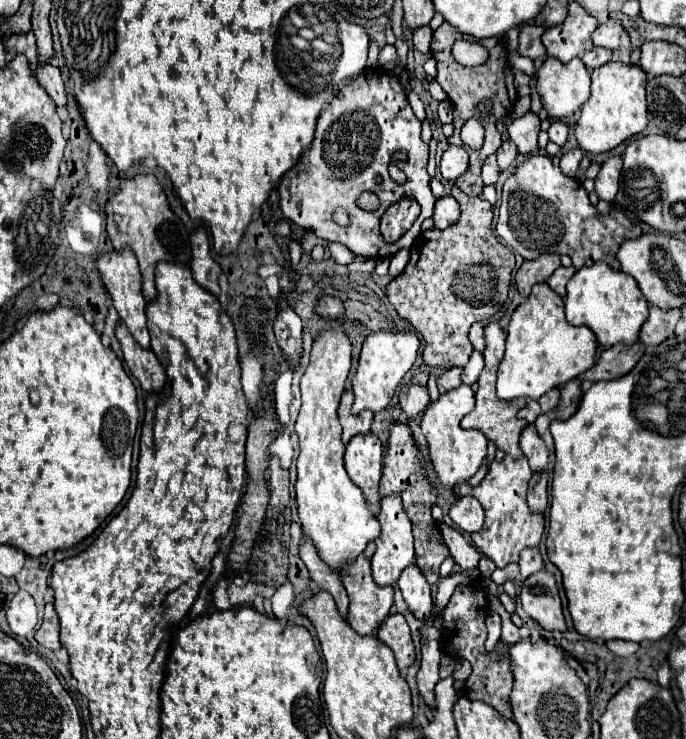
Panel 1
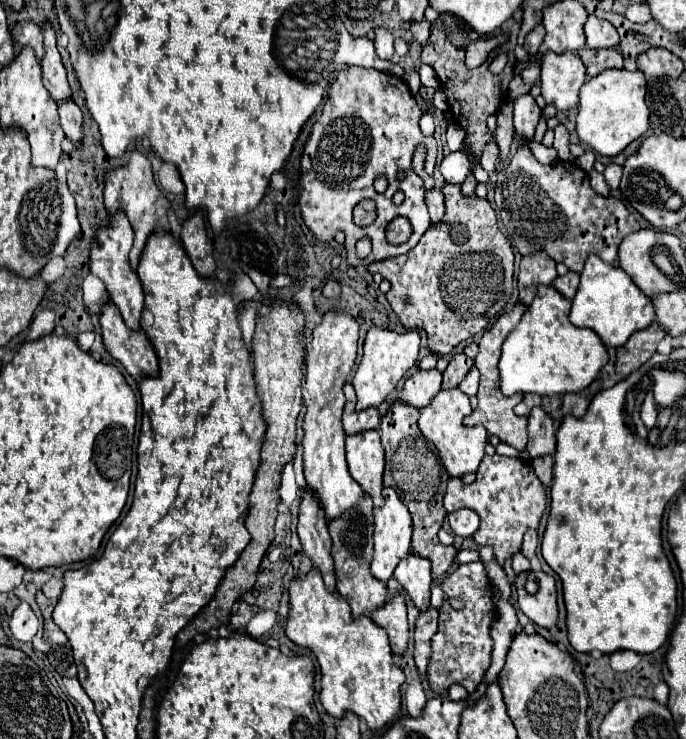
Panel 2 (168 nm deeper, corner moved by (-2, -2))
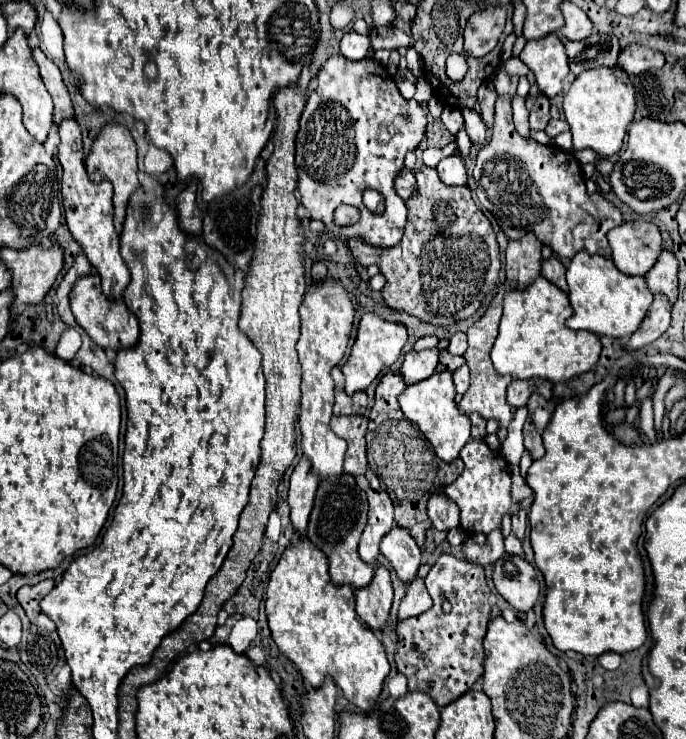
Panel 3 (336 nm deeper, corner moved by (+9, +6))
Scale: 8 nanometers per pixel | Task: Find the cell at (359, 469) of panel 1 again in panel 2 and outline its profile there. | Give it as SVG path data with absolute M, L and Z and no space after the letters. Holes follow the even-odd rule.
M365 430L353 436L347 436L345 440L347 444L347 458L349 458L349 472L353 476L355 482L359 482L359 486L365 490L365 494L371 496L375 506L383 506L385 498L381 494L383 490L383 466L385 466L385 450L381 446L379 440L379 432L377 430Z

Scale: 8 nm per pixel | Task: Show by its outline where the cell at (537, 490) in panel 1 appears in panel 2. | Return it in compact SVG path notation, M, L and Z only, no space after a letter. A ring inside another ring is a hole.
M541 456L539 460L535 458L535 460L531 462L531 466L533 466L535 474L539 476L541 484L543 484L545 488L549 488L549 486L551 486L551 480L553 480L553 456Z

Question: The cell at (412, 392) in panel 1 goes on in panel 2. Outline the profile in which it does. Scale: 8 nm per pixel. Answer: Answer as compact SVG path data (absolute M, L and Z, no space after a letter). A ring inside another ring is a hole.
M437 370L415 372L405 380L403 402L415 408L425 408L441 390L441 374Z

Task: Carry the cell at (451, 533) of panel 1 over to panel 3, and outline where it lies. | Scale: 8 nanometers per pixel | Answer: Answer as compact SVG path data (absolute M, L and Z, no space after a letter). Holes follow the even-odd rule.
M442 554L432 570L428 572L428 592L434 600L432 610L418 618L408 618L408 620L398 620L398 624L392 628L392 632L398 636L398 648L396 648L396 668L400 674L408 678L408 688L410 690L420 690L430 694L430 698L436 702L436 706L446 706L460 698L466 690L470 690L476 680L480 678L484 666L484 648L482 640L486 634L488 618L490 618L490 588L484 578L484 568L480 564L472 564L466 560L458 560L452 554ZM448 600L452 604L452 612L444 614L442 612L442 602Z

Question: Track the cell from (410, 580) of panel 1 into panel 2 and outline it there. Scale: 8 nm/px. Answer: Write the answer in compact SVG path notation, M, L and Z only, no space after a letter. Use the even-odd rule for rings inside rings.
M409 554L395 568L397 582L411 596L413 604L423 612L429 608L429 588L431 588L431 566L427 558Z

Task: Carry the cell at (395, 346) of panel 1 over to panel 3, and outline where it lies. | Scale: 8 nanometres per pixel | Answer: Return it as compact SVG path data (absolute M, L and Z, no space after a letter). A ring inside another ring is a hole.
M364 314L358 324L358 336L352 346L348 362L342 366L342 372L346 376L346 392L354 394L358 390L366 390L376 376L380 376L386 368L390 368L398 356L402 346L406 344L406 326L400 322L384 320L376 314Z

